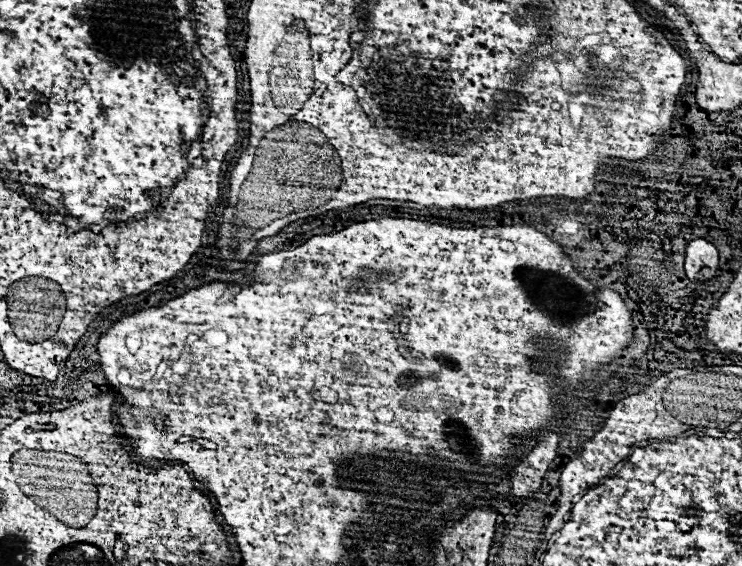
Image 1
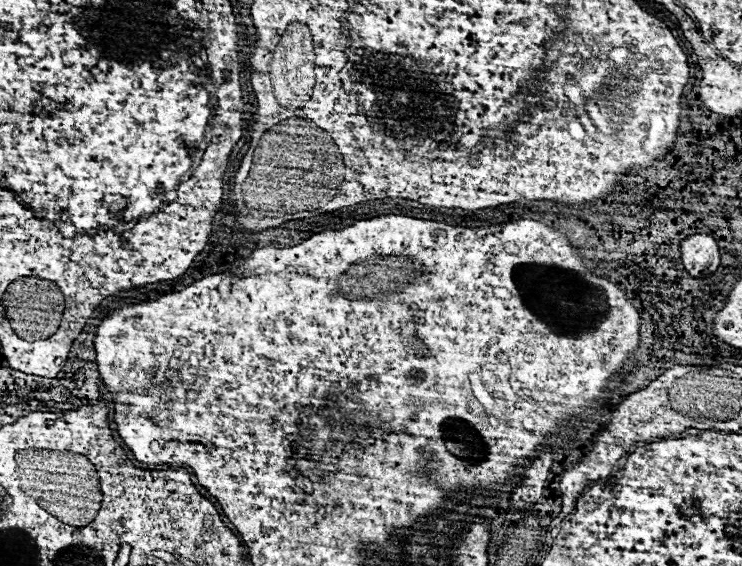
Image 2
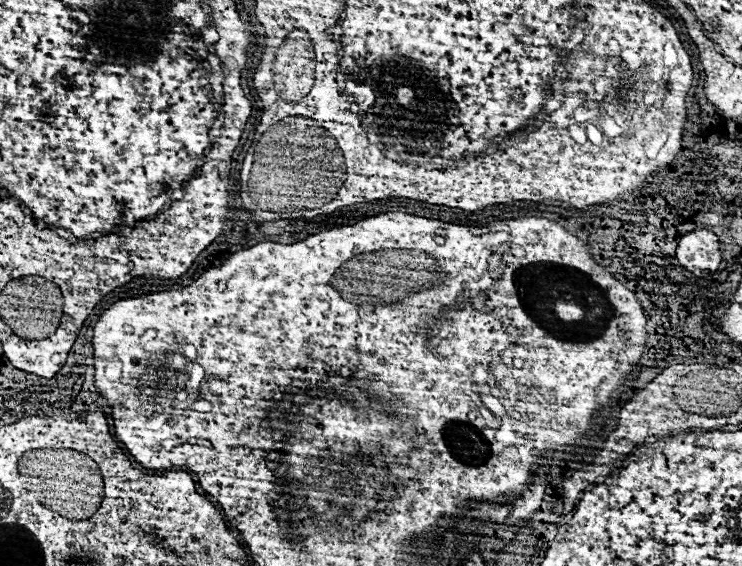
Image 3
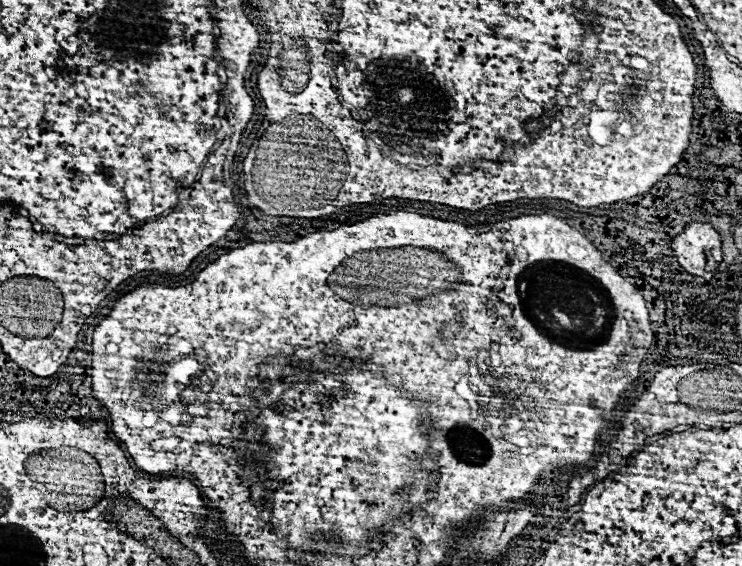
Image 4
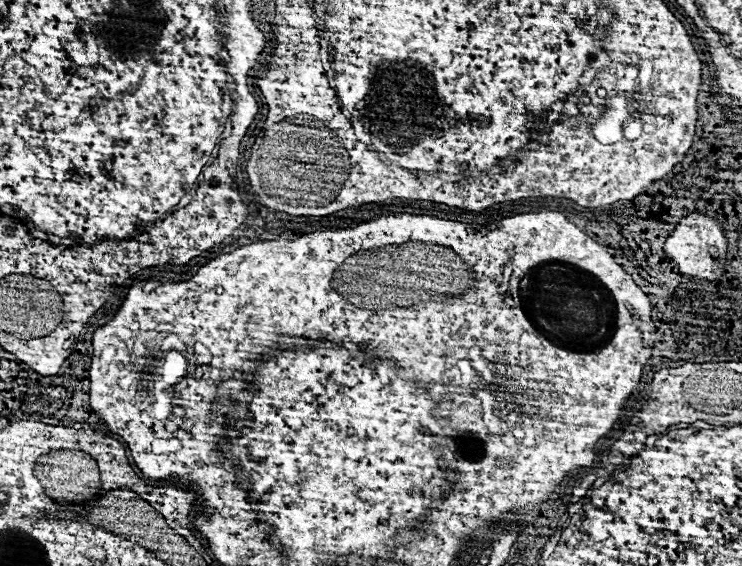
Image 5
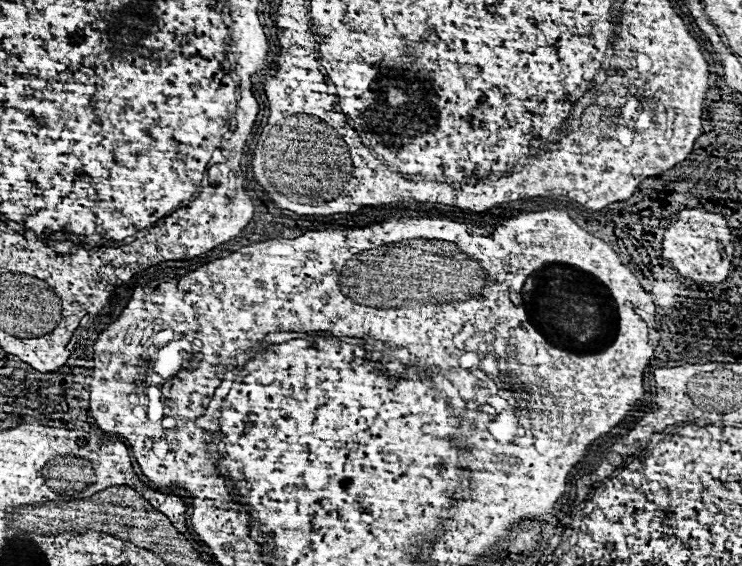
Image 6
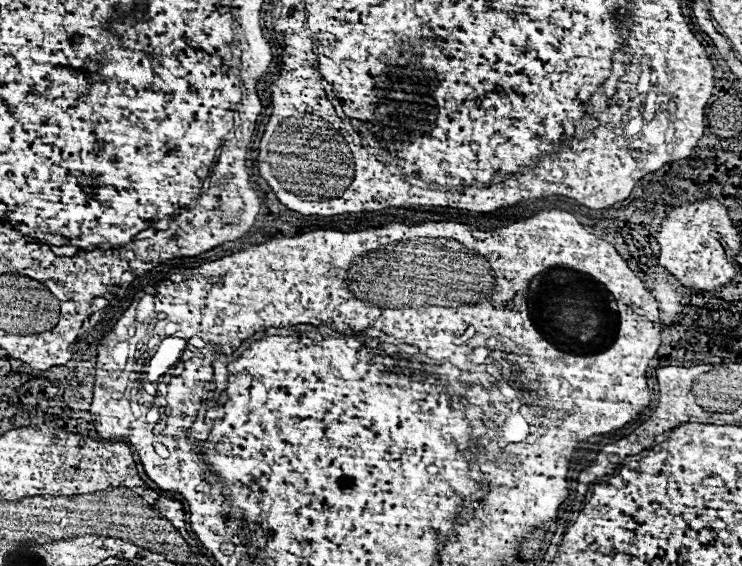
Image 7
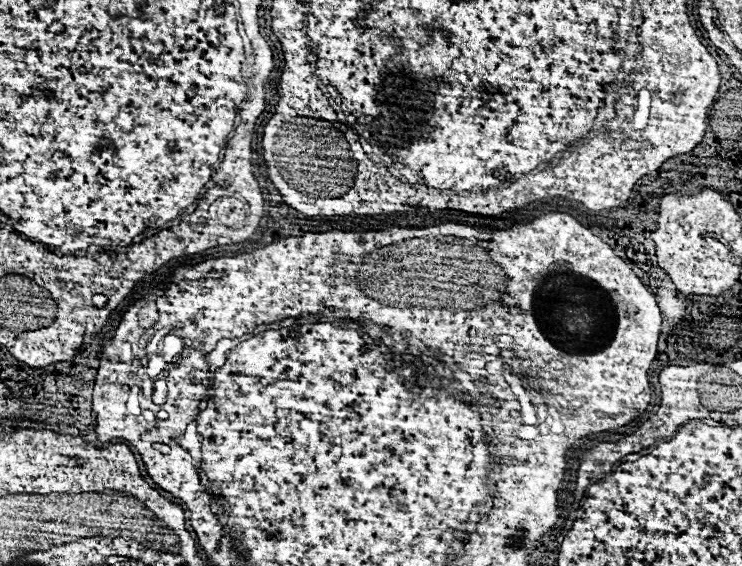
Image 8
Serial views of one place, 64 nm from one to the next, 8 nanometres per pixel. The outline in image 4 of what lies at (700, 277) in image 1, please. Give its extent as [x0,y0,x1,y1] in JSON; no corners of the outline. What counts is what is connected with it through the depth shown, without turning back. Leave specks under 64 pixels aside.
[672,222,722,280]

